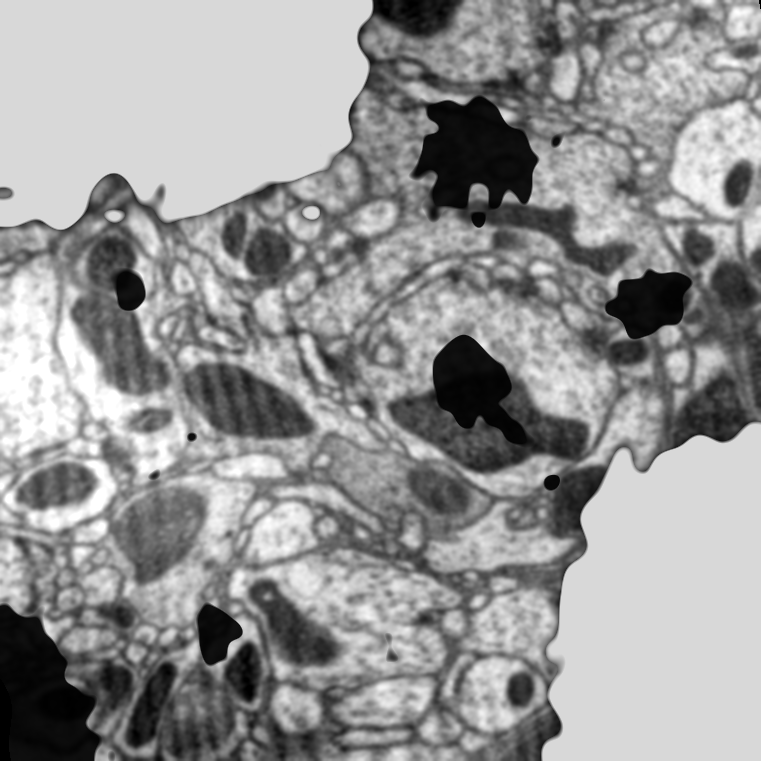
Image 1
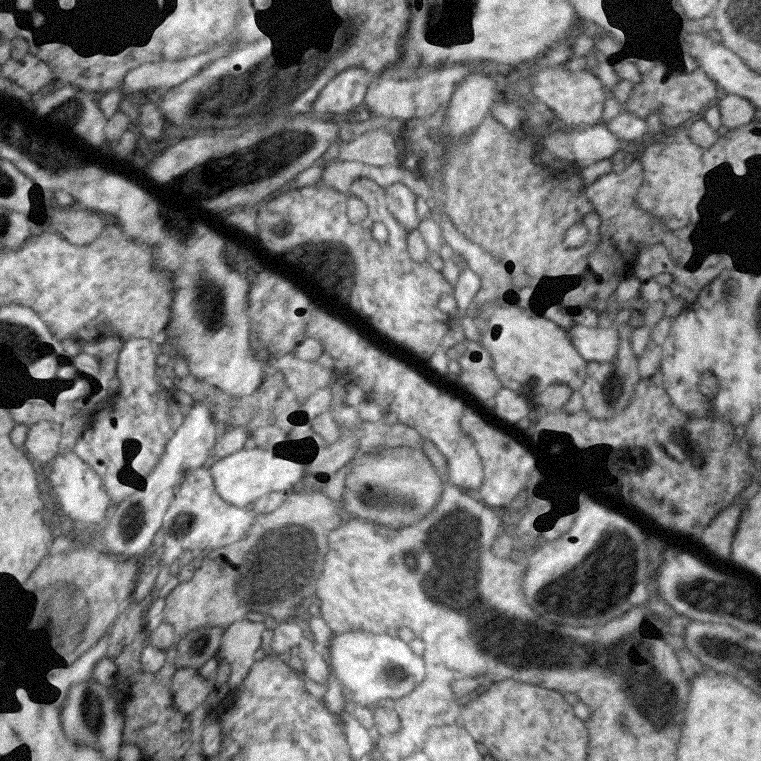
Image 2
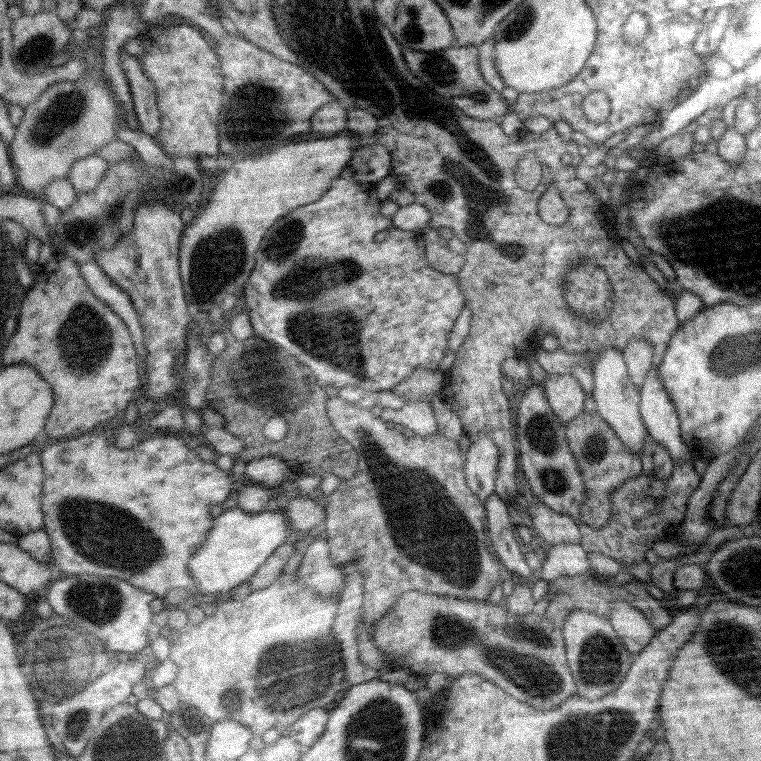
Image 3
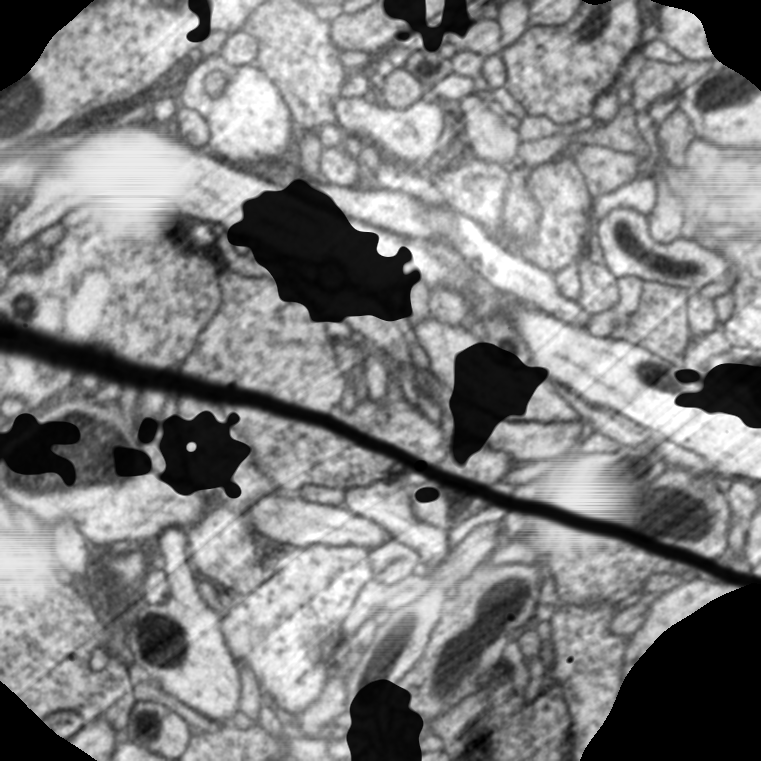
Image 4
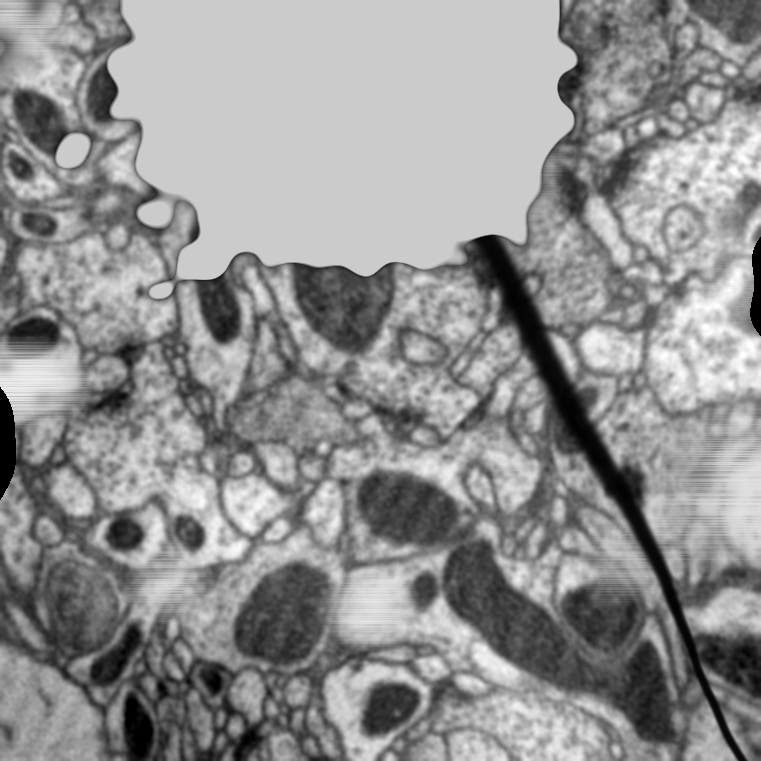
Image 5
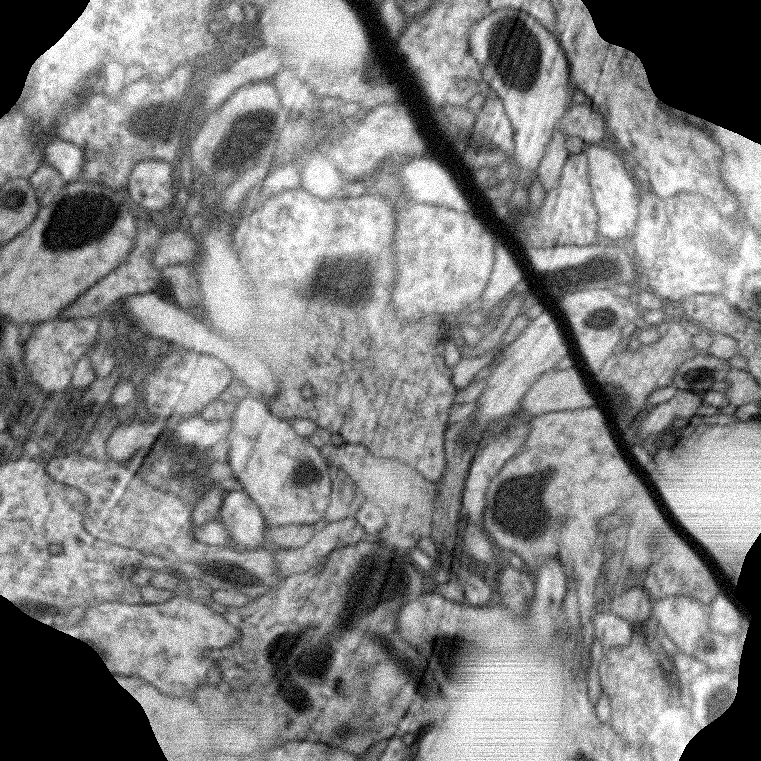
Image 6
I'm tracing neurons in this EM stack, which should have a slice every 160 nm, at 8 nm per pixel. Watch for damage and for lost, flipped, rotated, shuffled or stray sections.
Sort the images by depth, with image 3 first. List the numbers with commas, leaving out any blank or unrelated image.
3, 1, 5, 2, 6, 4

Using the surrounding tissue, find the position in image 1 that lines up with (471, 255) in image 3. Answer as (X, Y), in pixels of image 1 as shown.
(469, 255)

